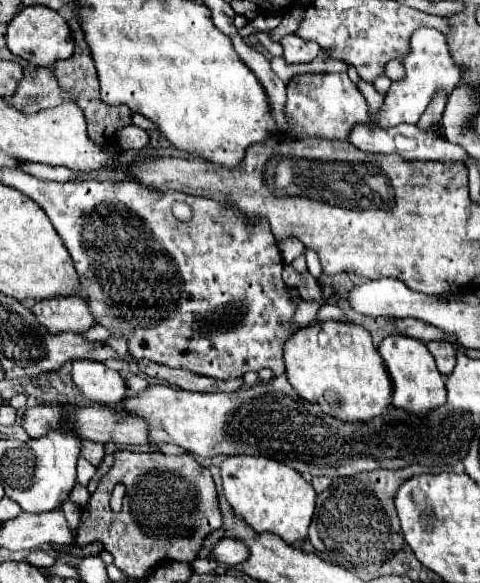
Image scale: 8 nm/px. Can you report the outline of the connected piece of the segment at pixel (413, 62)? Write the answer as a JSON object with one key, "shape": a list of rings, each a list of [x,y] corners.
{"shape":[[[418,28],[412,34],[410,40],[410,54],[406,54],[406,58],[402,60],[404,68],[406,68],[406,78],[402,82],[392,82],[392,88],[386,94],[386,102],[380,110],[378,122],[372,122],[372,126],[382,126],[382,128],[390,128],[399,124],[418,124],[422,112],[426,110],[430,98],[434,96],[434,92],[438,88],[446,90],[448,94],[460,84],[462,80],[462,72],[464,68],[458,66],[448,50],[446,44],[446,36],[438,34],[434,28]]]}

